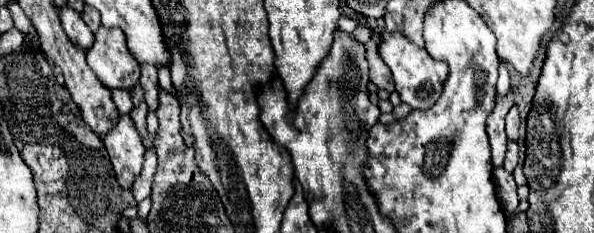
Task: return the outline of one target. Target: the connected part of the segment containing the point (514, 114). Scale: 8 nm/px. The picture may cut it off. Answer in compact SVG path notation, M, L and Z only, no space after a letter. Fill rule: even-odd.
M512 107L506 115L506 135L516 141L518 139L518 127L520 127L520 119L518 119L518 109Z

